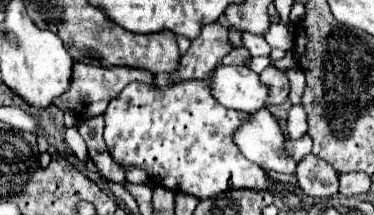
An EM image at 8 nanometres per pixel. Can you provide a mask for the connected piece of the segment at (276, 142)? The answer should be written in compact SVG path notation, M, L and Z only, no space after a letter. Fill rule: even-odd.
M267 109L249 113L247 123L243 123L233 133L233 141L249 161L261 165L263 169L273 169L277 173L295 173L297 163L285 151L283 131Z

